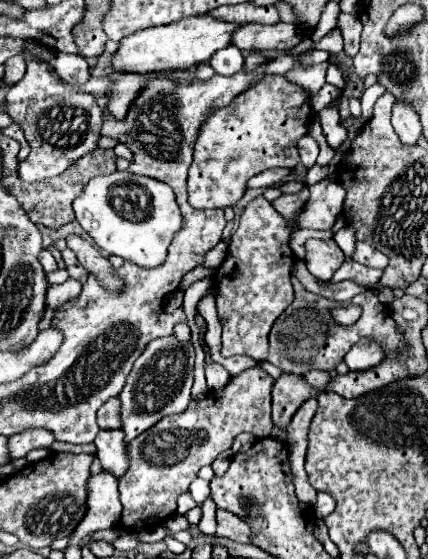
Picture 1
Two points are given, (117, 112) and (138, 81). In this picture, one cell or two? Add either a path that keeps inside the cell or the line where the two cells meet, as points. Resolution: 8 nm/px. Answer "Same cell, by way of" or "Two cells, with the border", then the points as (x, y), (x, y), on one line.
Same cell, by way of (126, 96)

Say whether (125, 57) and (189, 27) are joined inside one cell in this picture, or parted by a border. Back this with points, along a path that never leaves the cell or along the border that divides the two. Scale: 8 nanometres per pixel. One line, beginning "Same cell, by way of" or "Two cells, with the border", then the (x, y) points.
Same cell, by way of (158, 46)

